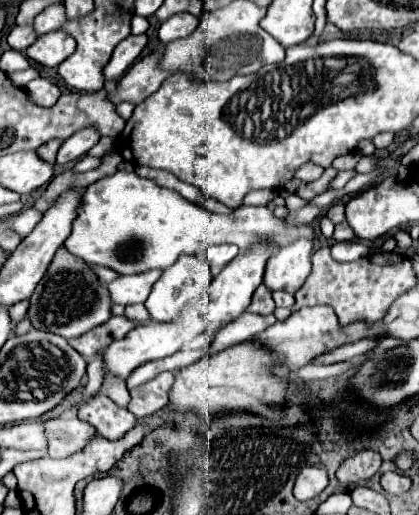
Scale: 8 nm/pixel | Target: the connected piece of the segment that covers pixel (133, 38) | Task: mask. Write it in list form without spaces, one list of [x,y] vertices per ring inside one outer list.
[[[129,35],[123,39],[115,51],[111,61],[105,67],[105,79],[119,79],[125,75],[125,71],[133,65],[133,61],[139,57],[147,43],[147,35]]]

